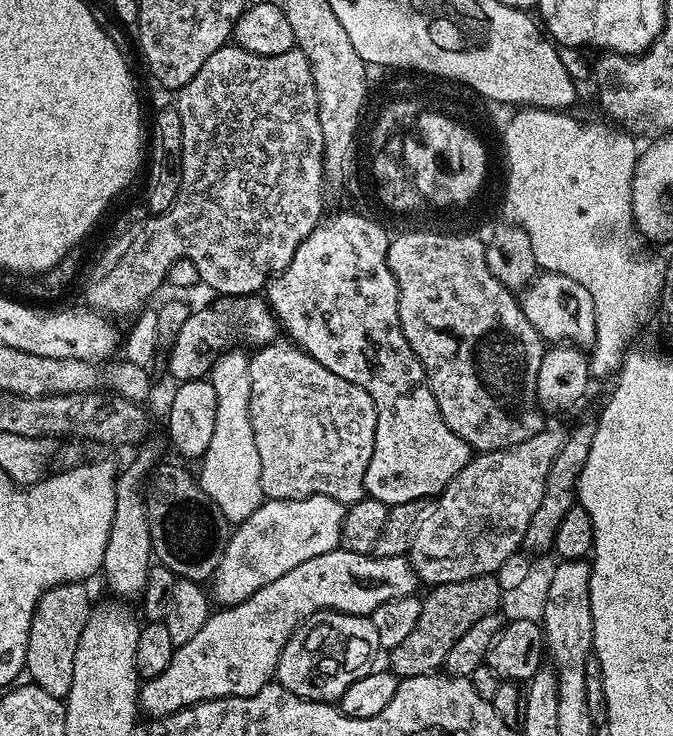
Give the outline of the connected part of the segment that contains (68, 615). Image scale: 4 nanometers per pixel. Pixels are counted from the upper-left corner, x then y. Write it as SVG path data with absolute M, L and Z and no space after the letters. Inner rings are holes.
M83 583L59 584L42 594L30 622L30 634L26 646L24 666L31 683L37 684L46 694L67 697L74 682L74 654L78 650L78 638L88 621L90 603Z

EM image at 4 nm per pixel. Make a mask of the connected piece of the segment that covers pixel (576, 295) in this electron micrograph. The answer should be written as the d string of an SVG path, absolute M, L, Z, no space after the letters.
M541 271L518 299L526 318L530 318L530 326L538 330L545 342L567 342L573 346L591 346L594 342L594 298L574 278Z

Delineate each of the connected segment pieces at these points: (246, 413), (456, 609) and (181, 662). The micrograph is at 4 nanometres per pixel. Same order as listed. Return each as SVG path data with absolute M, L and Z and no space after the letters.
M244 350L221 352L212 367L210 379L214 386L214 398L218 398L218 410L214 417L214 435L210 437L210 446L199 461L198 481L202 490L218 504L229 525L242 523L266 497L262 490L262 458L258 458L258 446L254 442L254 426L250 426L250 356Z
M495 575L475 576L462 582L438 584L427 589L428 597L421 599L422 614L418 614L418 626L414 626L408 637L398 646L390 649L392 664L390 670L398 677L431 676L443 669L446 654L450 654L450 646L478 622L478 618L486 618L497 611L502 597L500 583Z
M341 547L333 552L318 554L318 558L310 558L307 562L302 562L302 566L294 566L294 570L282 574L282 578L270 582L270 586L262 586L262 590L246 598L246 602L229 604L213 611L198 634L190 638L190 642L177 647L170 658L170 666L153 680L144 680L141 683L140 708L148 711L149 717L159 718L207 700L258 694L262 686L273 683L278 658L282 658L286 642L307 616L312 616L316 612L345 612L355 616L371 617L372 612L378 610L378 606L382 606L382 602L390 602L390 598L406 598L413 595L417 591L416 587L416 571L407 555L382 558L367 552L347 552Z

